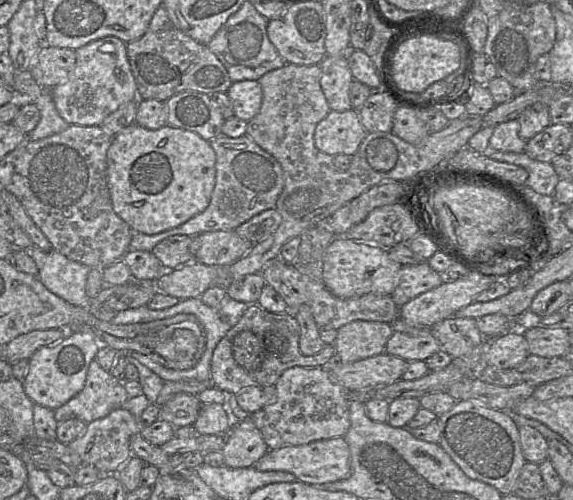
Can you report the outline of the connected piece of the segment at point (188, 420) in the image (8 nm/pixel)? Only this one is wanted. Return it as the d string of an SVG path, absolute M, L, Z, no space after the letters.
M179 392L159 407L159 420L166 421L175 428L193 426L201 407L198 395Z

